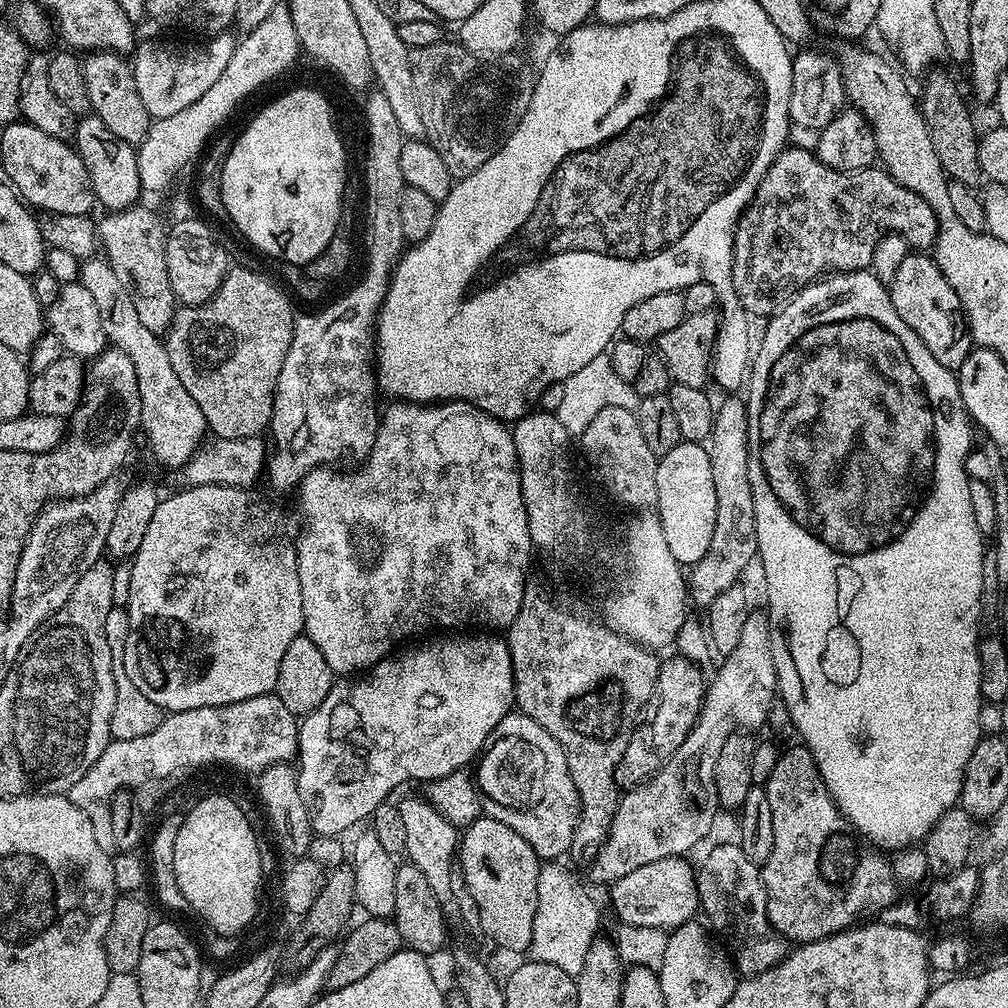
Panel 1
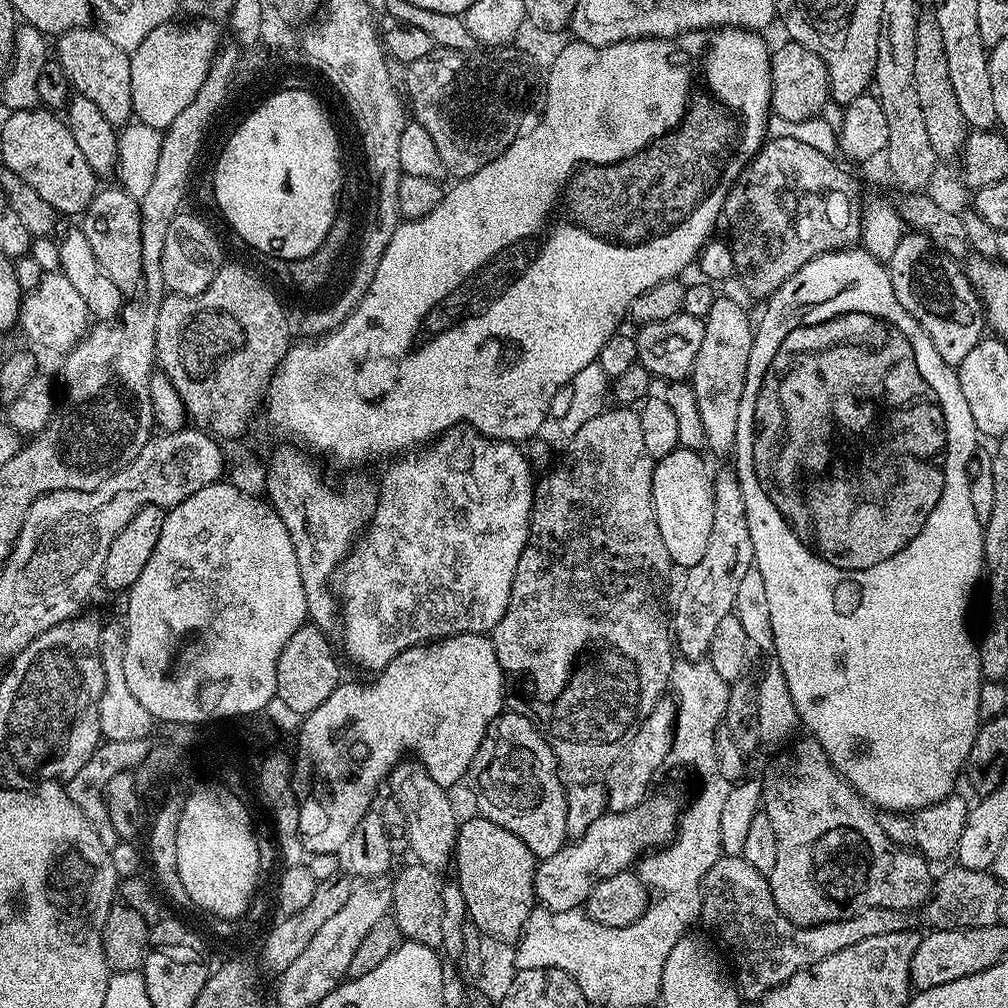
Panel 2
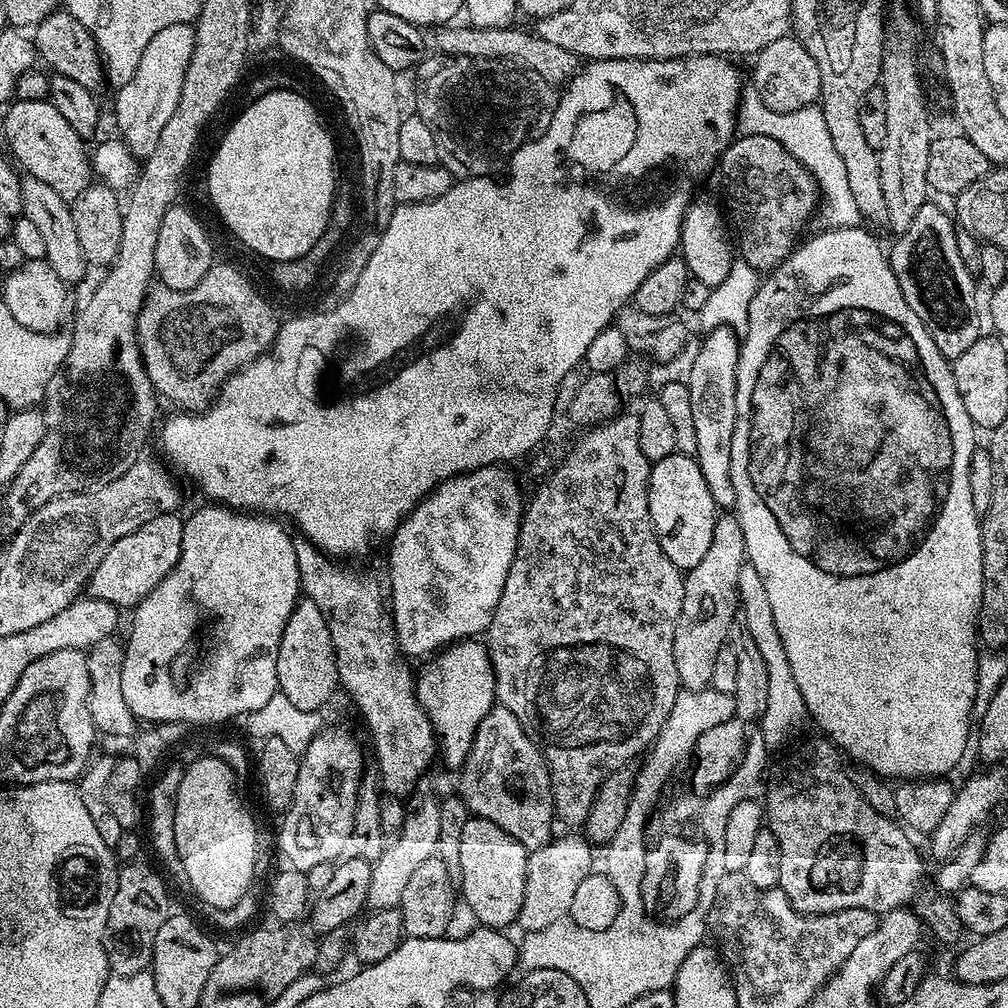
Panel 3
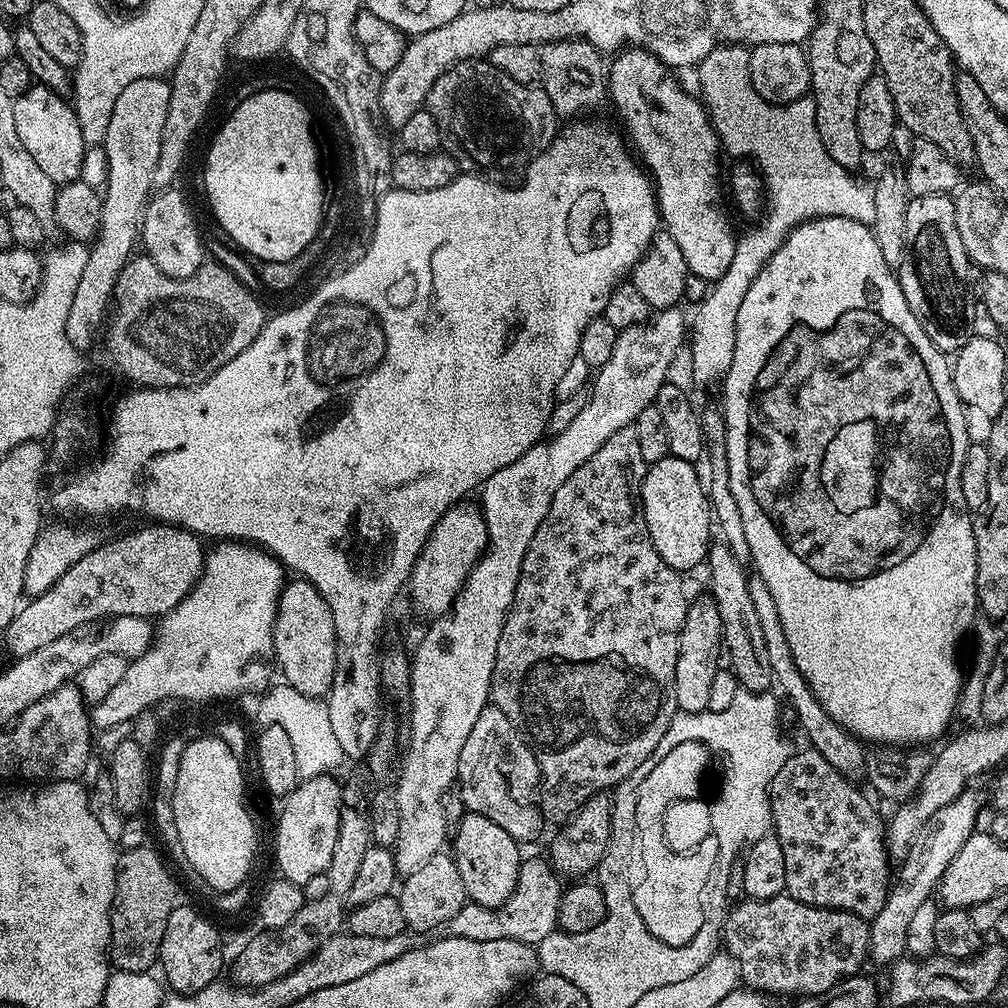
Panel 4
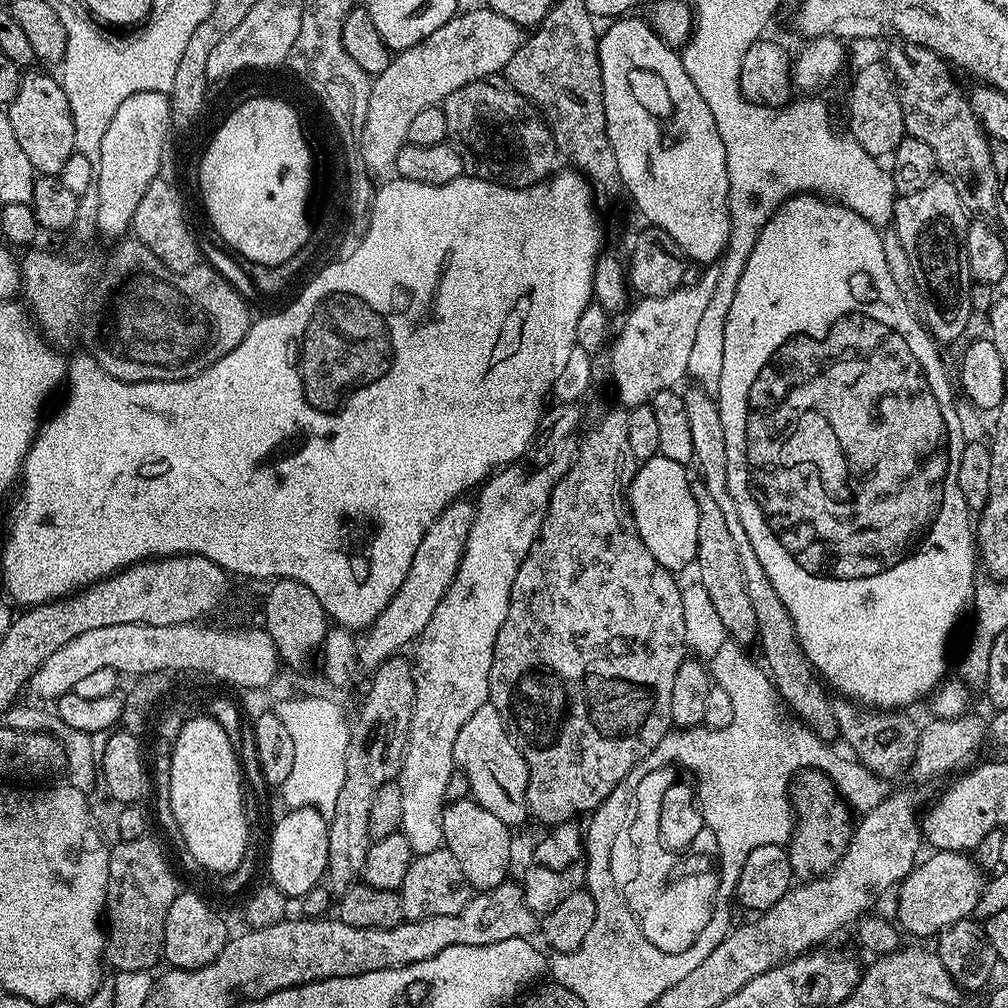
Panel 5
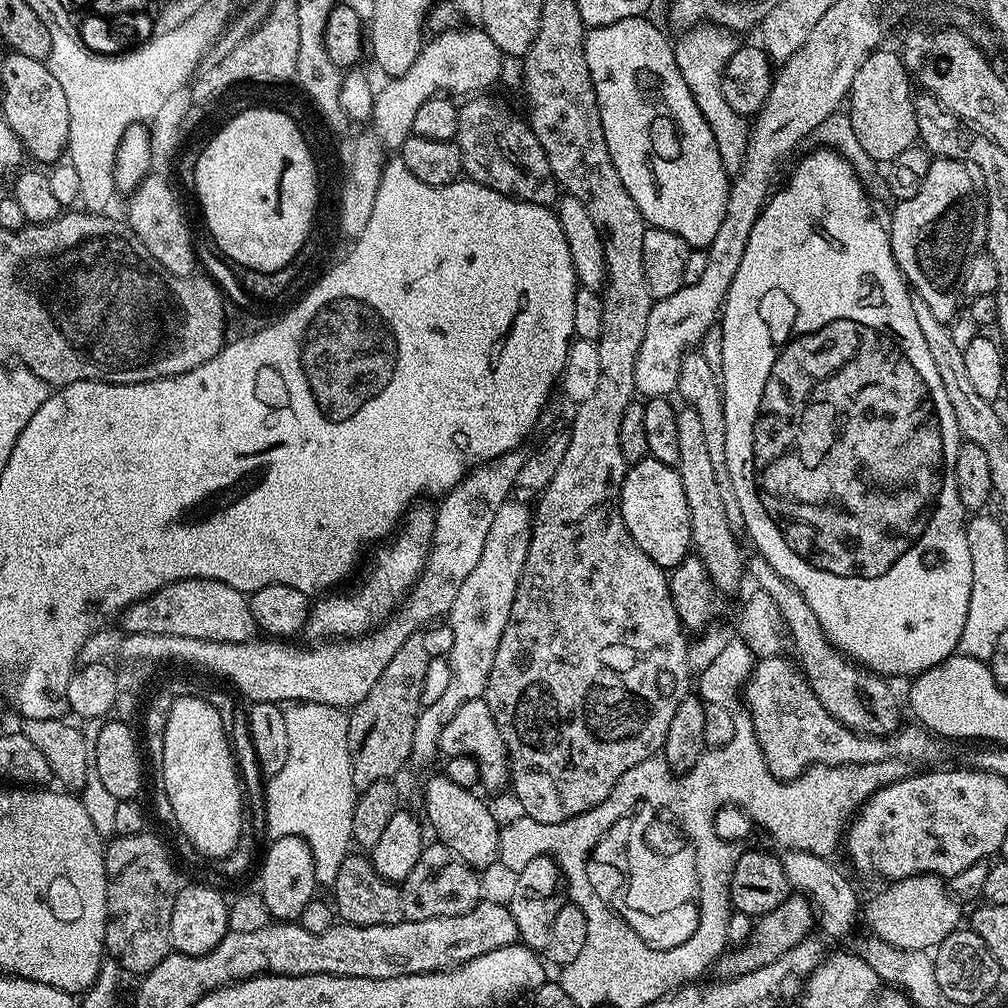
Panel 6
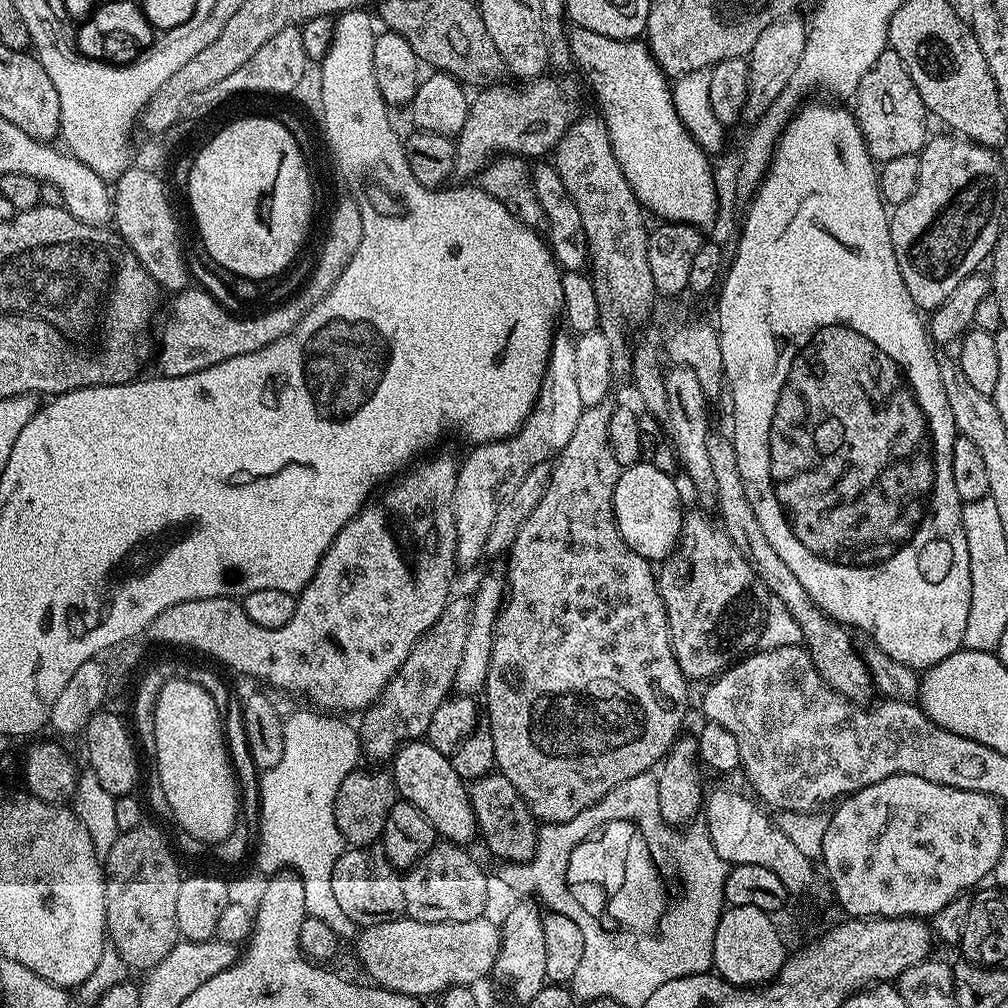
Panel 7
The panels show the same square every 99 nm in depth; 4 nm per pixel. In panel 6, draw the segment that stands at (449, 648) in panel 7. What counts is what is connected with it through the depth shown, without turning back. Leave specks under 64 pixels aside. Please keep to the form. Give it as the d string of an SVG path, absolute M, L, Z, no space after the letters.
M435 628L415 632L410 638L406 638L406 642L402 642L402 647L398 649L398 654L394 654L394 658L390 658L390 663L386 665L386 670L382 670L378 682L374 682L370 694L366 694L366 698L362 698L362 702L358 702L355 708L348 712L348 749L352 759L352 784L358 790L369 788L379 780L392 780L395 772L404 763L409 763L414 742L414 726L420 717L420 699L424 696L424 683L428 680L428 667L432 664L432 656L443 657L452 646L451 628Z

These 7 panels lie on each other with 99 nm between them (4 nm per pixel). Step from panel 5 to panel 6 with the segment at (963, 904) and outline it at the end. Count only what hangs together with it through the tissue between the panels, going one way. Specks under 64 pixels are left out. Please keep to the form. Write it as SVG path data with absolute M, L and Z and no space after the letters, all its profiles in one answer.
M911 876L896 880L887 885L885 892L880 892L872 901L865 903L862 908L862 920L868 923L873 937L884 940L890 946L900 947L902 950L929 950L939 949L940 944L956 929L961 927L961 905L949 892L949 885L939 876Z

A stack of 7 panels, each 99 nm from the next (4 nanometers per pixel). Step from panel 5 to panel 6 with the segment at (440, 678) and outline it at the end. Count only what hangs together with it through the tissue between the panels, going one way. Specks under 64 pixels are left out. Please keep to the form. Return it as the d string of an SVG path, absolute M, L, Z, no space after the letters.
M515 498L505 500L498 514L494 514L494 523L490 525L490 534L486 534L486 546L482 546L482 558L478 558L478 566L474 566L466 582L462 582L458 598L454 598L454 606L446 617L447 627L452 630L452 646L446 653L446 661L452 673L448 676L444 693L429 708L427 705L420 709L420 717L414 726L413 761L421 760L428 764L435 756L439 757L442 726L454 718L464 702L483 697L502 630L506 630L506 622L510 618L510 606L518 590L518 578L530 550L531 537L532 512L529 505Z

